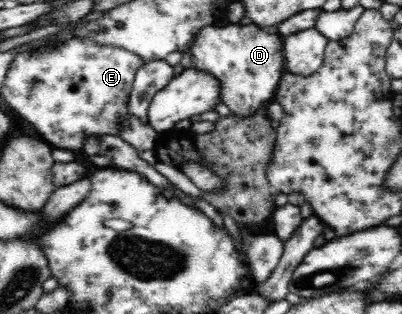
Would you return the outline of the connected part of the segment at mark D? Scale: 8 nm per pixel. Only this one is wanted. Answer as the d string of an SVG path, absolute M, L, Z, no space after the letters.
M228 23L224 26L210 25L202 28L193 45L186 51L192 57L192 68L206 71L221 82L221 100L233 112L241 116L252 116L260 108L265 109L272 100L280 85L280 78L286 72L283 56L283 39L280 35L267 34L256 24L241 26Z

